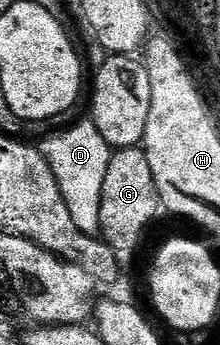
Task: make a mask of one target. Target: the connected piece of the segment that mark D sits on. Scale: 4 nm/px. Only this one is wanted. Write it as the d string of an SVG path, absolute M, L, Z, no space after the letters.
M84 120L70 127L65 134L46 139L42 153L58 180L58 188L62 188L62 196L66 200L66 208L70 208L70 216L74 216L74 224L78 224L82 232L99 235L102 184L106 184L106 168L110 168L113 147L102 140L102 132L98 132L92 121Z

